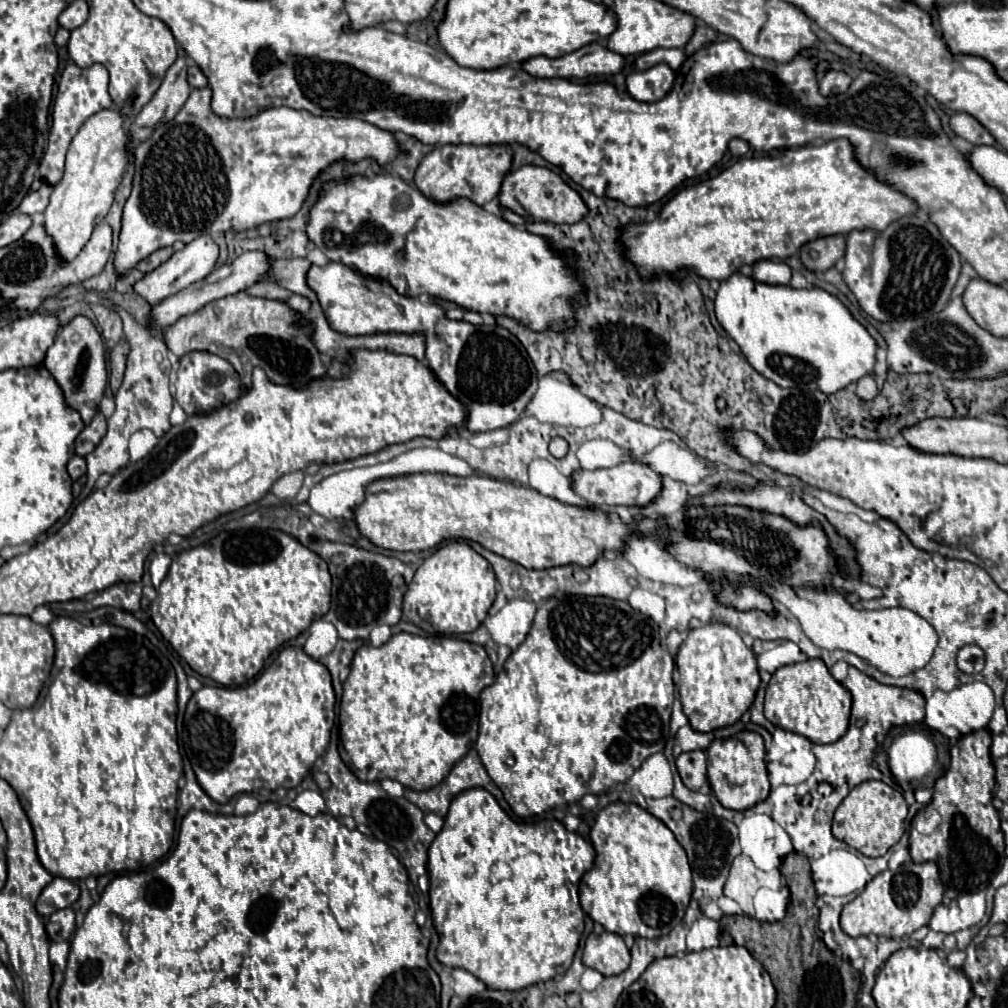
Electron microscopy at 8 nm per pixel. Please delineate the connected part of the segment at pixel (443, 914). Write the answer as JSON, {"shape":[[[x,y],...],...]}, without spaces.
{"shape":[[[466,789],[466,791],[462,791],[450,803],[450,811],[444,819],[444,827],[436,835],[436,839],[432,841],[432,845],[428,849],[429,908],[434,927],[440,935],[440,945],[436,949],[438,961],[446,967],[452,967],[452,969],[460,967],[460,969],[466,969],[466,971],[474,973],[490,989],[510,989],[510,991],[518,991],[518,989],[524,989],[526,985],[534,985],[538,981],[546,981],[546,979],[552,979],[554,975],[558,975],[558,973],[564,973],[574,959],[574,953],[578,949],[578,941],[580,941],[582,931],[584,931],[582,907],[572,897],[568,887],[578,885],[580,877],[592,867],[594,857],[596,857],[594,847],[588,841],[584,841],[580,835],[566,831],[564,825],[558,823],[558,821],[540,819],[540,821],[534,821],[534,823],[516,823],[504,813],[504,809],[498,805],[498,801],[486,789]]]}

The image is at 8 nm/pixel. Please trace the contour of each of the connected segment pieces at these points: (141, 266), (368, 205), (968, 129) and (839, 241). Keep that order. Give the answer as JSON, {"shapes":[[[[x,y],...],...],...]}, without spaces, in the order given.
{"shapes":[[[[162,247],[162,249],[158,249],[158,251],[150,253],[150,257],[142,259],[142,261],[136,265],[136,269],[138,269],[140,273],[148,273],[148,271],[156,269],[160,263],[164,263],[172,253],[174,253],[174,249],[172,249],[172,247]]],[[[378,173],[374,177],[364,177],[364,175],[352,175],[348,179],[342,179],[342,181],[328,181],[322,185],[320,193],[318,193],[318,201],[310,207],[310,217],[308,217],[308,225],[306,225],[306,235],[310,237],[310,241],[314,241],[314,245],[330,259],[330,261],[336,261],[336,263],[342,263],[342,265],[348,265],[352,267],[354,271],[362,273],[362,275],[368,275],[368,277],[374,277],[378,281],[386,281],[390,283],[400,295],[410,295],[410,297],[416,297],[416,295],[432,295],[432,297],[440,297],[440,299],[446,299],[446,301],[452,301],[452,303],[458,303],[460,307],[466,307],[466,309],[474,309],[478,313],[490,313],[490,315],[508,315],[528,327],[532,327],[534,331],[544,331],[546,327],[554,327],[554,329],[566,329],[570,325],[574,325],[574,311],[572,311],[572,305],[570,305],[570,299],[582,289],[580,287],[580,281],[576,279],[576,271],[566,267],[566,263],[572,263],[576,257],[574,255],[568,255],[566,261],[564,257],[560,257],[558,251],[552,251],[548,241],[538,237],[538,235],[532,235],[528,233],[526,229],[516,229],[514,225],[510,225],[506,219],[502,217],[496,217],[488,211],[484,211],[480,205],[468,201],[468,199],[452,199],[448,203],[438,203],[438,201],[432,201],[428,199],[426,195],[422,195],[414,185],[406,183],[402,177],[398,175],[392,175],[392,173]]],[[[956,113],[950,117],[950,127],[954,129],[956,135],[964,137],[966,141],[974,143],[974,145],[996,145],[996,139],[992,137],[992,133],[972,115],[968,113]]],[[[834,235],[834,237],[818,237],[814,241],[808,241],[800,249],[800,261],[810,271],[826,271],[834,267],[838,259],[842,259],[846,253],[846,237]]]]}

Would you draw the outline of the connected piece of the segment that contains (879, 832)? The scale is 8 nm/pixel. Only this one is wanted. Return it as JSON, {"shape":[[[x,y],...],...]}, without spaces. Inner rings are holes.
{"shape":[[[864,781],[856,785],[838,805],[832,821],[832,835],[866,857],[880,857],[904,835],[906,815],[908,803],[900,791],[892,789],[884,781]]]}

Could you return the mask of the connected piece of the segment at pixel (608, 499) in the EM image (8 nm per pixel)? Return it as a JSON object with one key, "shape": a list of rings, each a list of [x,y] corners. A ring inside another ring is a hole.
{"shape":[[[622,463],[610,469],[578,469],[570,475],[572,479],[572,489],[578,493],[582,499],[586,499],[590,505],[638,505],[644,507],[648,505],[658,493],[660,493],[660,475],[654,473],[648,465],[642,463]]]}

